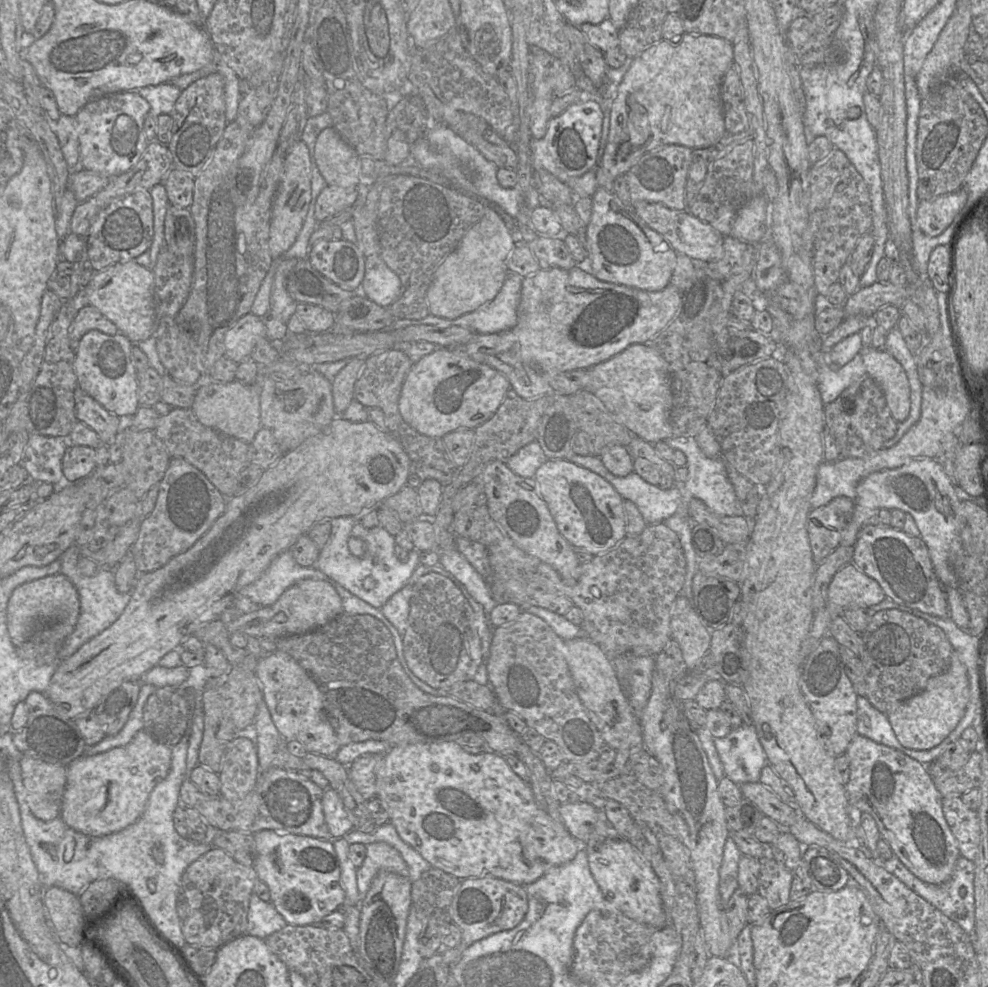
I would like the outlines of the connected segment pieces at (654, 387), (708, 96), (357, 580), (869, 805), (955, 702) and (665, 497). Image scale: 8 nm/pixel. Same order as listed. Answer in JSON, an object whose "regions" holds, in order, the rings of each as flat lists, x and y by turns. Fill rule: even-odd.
{"regions":[[[633,344,587,370,584,390,593,394,612,418,634,436,656,443,672,436,672,378,668,363,647,344]],[[686,33,679,41,661,40,635,57,610,102,608,139,597,176,599,187,612,192,616,177,624,175,644,154,664,145,705,149,718,144,725,130,721,82,734,64,733,56,732,44,720,37]],[[343,516,330,520,330,537,325,546,319,551,314,568,320,570,350,593,377,609,380,609,393,594,401,590,408,582,409,585,414,586,420,577,430,572,436,572,450,579,460,589,468,603,476,602,468,595,465,587,456,581,456,578,445,570,440,563,433,566,421,564,419,561,420,551,417,551,417,549,409,551,407,559,400,561,394,553,396,545,394,536,383,527,380,528,385,532,377,532,379,527,370,530,362,524,356,524,357,522,358,518,353,516],[350,536,360,538,365,542,366,552,364,556,356,557,350,553,347,544],[367,577,371,577,374,580,374,586,371,589,366,589,363,586,363,582]],[[856,734,850,742,846,755,850,765,849,780,845,785,849,804,873,817,881,838,885,839,894,855,917,878,930,884,947,882,953,874,960,852,957,841,943,815,943,797,935,787,927,765,923,765,897,749,876,743,859,734]],[[953,649,945,672,931,677,923,691,909,698,887,715,893,732,903,747,930,750,938,746,958,725,969,700,969,681,965,665]],[[573,453,567,460,593,471,609,482,623,500,630,500,637,506,646,525,662,523,678,509,680,491,675,485,680,480,673,479,674,486,663,490,646,482,635,472,625,477,613,475,605,468,599,456]]]}

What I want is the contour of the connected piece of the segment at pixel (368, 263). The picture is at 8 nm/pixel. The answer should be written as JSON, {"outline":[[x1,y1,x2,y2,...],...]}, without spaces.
{"outline":[[379,253,365,258,362,294,380,306,389,307,397,298,400,288,398,275,388,267]]}

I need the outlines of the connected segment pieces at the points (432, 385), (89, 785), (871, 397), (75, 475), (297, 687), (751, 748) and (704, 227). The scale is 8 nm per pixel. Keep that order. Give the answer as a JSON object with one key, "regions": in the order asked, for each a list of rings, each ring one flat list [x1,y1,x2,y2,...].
{"regions":[[[438,347,432,353,413,363,402,385,399,412,405,422,420,434,441,438,460,428,475,429,489,420,497,411,511,388,508,379,494,368,469,357,463,347]],[[143,729,125,746,101,754,80,756,66,767,67,783,60,818,70,828,89,836,109,835,135,823,144,813,154,787,170,771,171,748,160,743]],[[870,377,857,381,845,389,833,402,824,405,824,418,826,429,835,438,841,457,864,458,874,455,884,448,885,442,893,438,898,429,898,422,891,415,882,389]],[[69,445,62,459,66,483,76,483,88,477,97,468,96,449,89,446]],[[276,650,259,659,255,676,281,736,285,740,297,740,307,752,333,758,341,746,324,713,322,694,310,675,290,655]],[[754,725,732,728,727,736,714,738,714,744,725,776,739,786,760,782,761,770,769,764]],[[645,201,634,202,632,208,648,227,659,233,671,245,677,254,684,254,693,261,707,263,718,261,724,256,724,236,689,212,672,210,662,204]]]}

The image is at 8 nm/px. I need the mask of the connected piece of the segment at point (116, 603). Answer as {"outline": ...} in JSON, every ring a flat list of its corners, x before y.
{"outline":[[73,544,59,558,61,561,60,573,66,575,77,589,80,599,80,611,74,631,66,638,61,647,59,658,64,659,75,653,83,644,110,627,123,613,131,599,131,591,121,593,115,585,114,569,100,566,94,577,83,575,78,569,78,560,81,557,80,546]]}

